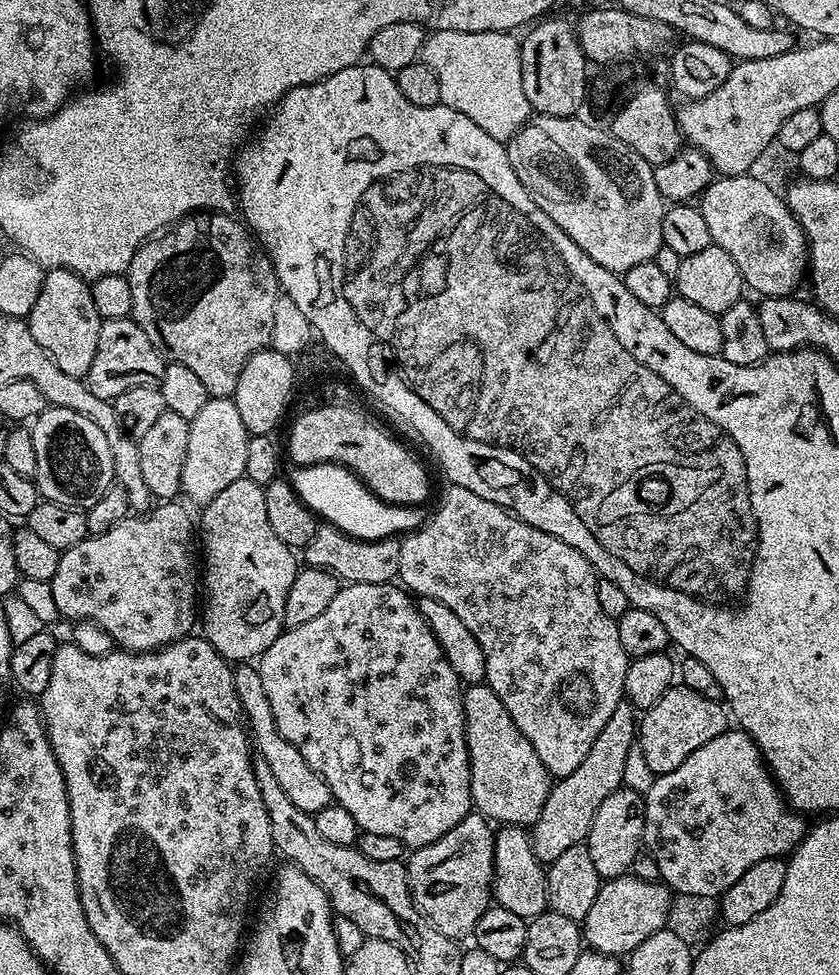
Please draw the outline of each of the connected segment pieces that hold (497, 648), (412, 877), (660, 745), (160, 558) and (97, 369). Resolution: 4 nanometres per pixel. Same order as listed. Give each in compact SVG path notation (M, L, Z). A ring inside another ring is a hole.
M452 484L444 492L444 501L429 515L423 525L415 531L410 531L400 540L402 558L400 559L399 583L409 593L417 597L425 596L434 598L434 602L442 602L442 606L450 606L462 623L470 629L470 634L478 638L478 646L482 646L482 654L486 654L486 674L484 679L502 698L502 706L514 718L514 726L522 730L526 742L534 746L534 754L542 758L542 766L546 766L548 775L559 778L566 774L574 774L574 769L582 766L582 758L594 746L594 738L602 734L602 726L610 722L610 714L625 699L624 683L626 682L626 670L628 669L629 656L622 646L622 638L618 638L618 626L602 610L598 603L598 586L596 581L598 573L592 563L581 552L574 550L574 546L566 546L562 538L554 538L554 534L546 534L546 530L538 530L538 526L530 526L517 518L511 510L498 506L494 502L486 502L486 498L478 498L474 490L466 490L466 486Z
M478 811L469 812L454 830L446 830L438 842L415 849L407 857L408 889L422 915L446 938L457 942L471 937L478 918L493 903L492 875L496 869L494 828ZM412 856L412 857L410 857ZM409 859L409 860L408 860Z
M673 686L639 717L638 745L650 770L661 776L674 770L674 766L682 766L698 746L706 746L710 738L718 738L718 734L729 728L730 716L720 700L711 700L683 686Z
M180 502L157 503L143 514L129 515L127 520L118 522L118 526L106 530L106 534L90 534L78 542L78 546L61 551L58 570L54 570L50 583L54 602L65 621L96 624L109 634L113 645L126 652L152 652L155 648L165 648L189 635L195 624L197 627L198 552L192 549L194 520L188 517L182 505L176 503Z
M131 318L106 320L101 323L98 334L98 346L94 350L94 362L90 366L86 383L88 389L98 398L115 401L116 397L134 390L138 386L155 388L164 373L165 357L146 338L146 330L138 326Z

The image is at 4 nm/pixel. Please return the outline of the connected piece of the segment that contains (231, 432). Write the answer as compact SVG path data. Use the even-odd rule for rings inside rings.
M210 398L206 406L190 421L190 442L186 442L186 462L182 466L183 495L189 496L197 506L209 504L230 482L238 482L246 470L248 431L242 426L242 417L232 398Z

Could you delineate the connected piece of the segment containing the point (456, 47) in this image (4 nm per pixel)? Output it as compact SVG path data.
M462 30L433 31L425 39L422 59L438 77L442 90L441 104L466 114L474 126L482 126L490 138L506 142L533 115L530 102L526 102L526 90L522 87L522 58L520 40L512 32L463 32Z

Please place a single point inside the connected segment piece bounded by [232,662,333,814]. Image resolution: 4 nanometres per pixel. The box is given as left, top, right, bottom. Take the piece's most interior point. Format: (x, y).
(307, 791)

